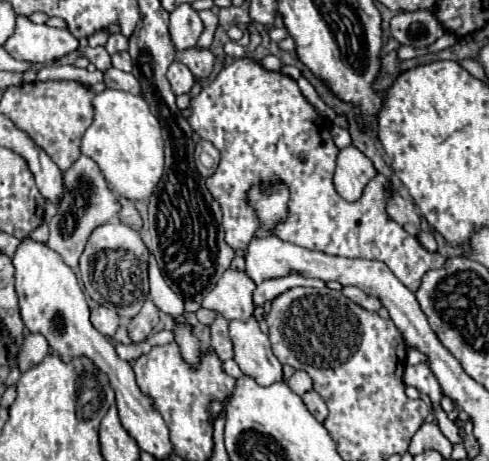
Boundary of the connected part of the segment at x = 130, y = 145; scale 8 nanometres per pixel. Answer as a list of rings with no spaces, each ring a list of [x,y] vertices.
[[[105,89],[93,97],[95,117],[81,139],[81,153],[91,157],[103,171],[109,187],[131,201],[149,199],[163,173],[161,125],[141,95]]]

